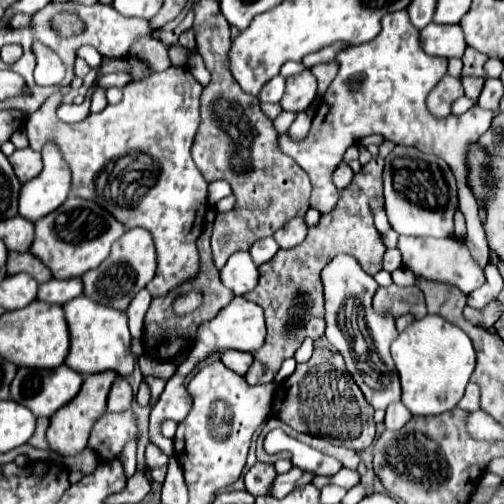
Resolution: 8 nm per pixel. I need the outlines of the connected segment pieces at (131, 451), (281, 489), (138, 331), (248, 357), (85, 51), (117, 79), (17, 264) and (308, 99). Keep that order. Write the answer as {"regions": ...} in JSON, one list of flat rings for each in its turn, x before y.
{"regions":[[[127,446,127,454,123,454,123,458,119,458,123,462,123,468,125,468,125,478,131,478,135,474,135,452,137,448,135,446]],[[293,466,287,474,281,474,281,476,275,478,275,494,273,496,275,498,285,498,291,490,309,484,313,478,315,478,315,474,299,470,297,466]],[[143,288,129,304,127,308,127,316,129,316,129,330,131,330,131,336,141,340,143,338,143,320,145,320,145,312,149,308,149,302,151,302,151,294]],[[227,350,227,352,221,352,219,360,231,368,233,372,245,376,245,372,251,368,253,364,253,354,247,354,247,352,235,352,235,350]],[[81,46,79,48,79,58,87,60,87,64,91,64,93,68,101,64,101,54,95,48,91,48,91,46]],[[119,72,119,74,105,74,105,76,99,76,93,86,99,86,99,88,111,88,111,86,119,86,123,88,127,82,131,82,133,76,127,74,127,72]],[[11,252,9,254,7,274,19,274,19,272,31,274,39,284,49,282,53,278,51,270,39,258,35,258,31,252]],[[303,70,301,74,287,78,287,94,281,98,279,104,283,110,301,112,313,104,315,90,317,90,315,76,311,74,311,70]]]}

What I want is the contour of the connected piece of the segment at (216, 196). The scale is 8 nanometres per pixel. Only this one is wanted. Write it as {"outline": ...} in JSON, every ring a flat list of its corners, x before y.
{"outline":[[217,180,217,182,209,184,209,204,211,206,215,206,221,198,225,198,229,194,231,194,231,188,229,188,229,184,225,180]]}

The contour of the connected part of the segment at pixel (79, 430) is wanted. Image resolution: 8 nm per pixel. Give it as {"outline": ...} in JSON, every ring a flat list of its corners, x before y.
{"outline":[[111,370,87,376,79,394,67,406,63,406,63,410,59,410,51,416,51,424,47,430,47,442,53,452,57,452,61,456,75,456,87,446,87,434,91,432,91,422,95,422,95,418,99,418,99,414,103,414,105,404,107,404,107,394,109,394,109,388,111,388,115,376,117,374]]}

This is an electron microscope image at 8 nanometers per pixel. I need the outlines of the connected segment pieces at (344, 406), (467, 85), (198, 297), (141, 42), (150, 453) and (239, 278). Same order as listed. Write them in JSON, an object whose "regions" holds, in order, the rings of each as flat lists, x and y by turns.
{"regions":[[[325,346,315,348,311,360,297,364,297,370,277,386,273,414,297,432,319,436,331,444,343,444,355,452,371,446,375,438,373,406,365,400,363,392,347,372,341,354]],[[463,76,461,82,463,82,463,88,465,88,465,96,477,100,479,94,481,94,481,88,483,88,485,80,483,78,473,78,473,76]],[[192,290,183,296,179,296,175,302,173,302,173,310,177,316,185,316,185,314,191,314,193,310,197,310,201,306,203,296,200,291]],[[139,38,127,56,133,56,133,58,139,58,139,60,145,60,149,64,149,70,151,72,161,72,161,70,167,70,171,66,169,62,169,56,167,56,167,46,163,46,159,40,155,38]],[[147,444,147,450,145,450,145,462,147,462,147,468,161,468,169,462,169,456,163,454,163,450,155,444]],[[235,252,227,264,221,268,221,280,235,296,243,296,247,290,257,286,259,270,249,252]]]}

